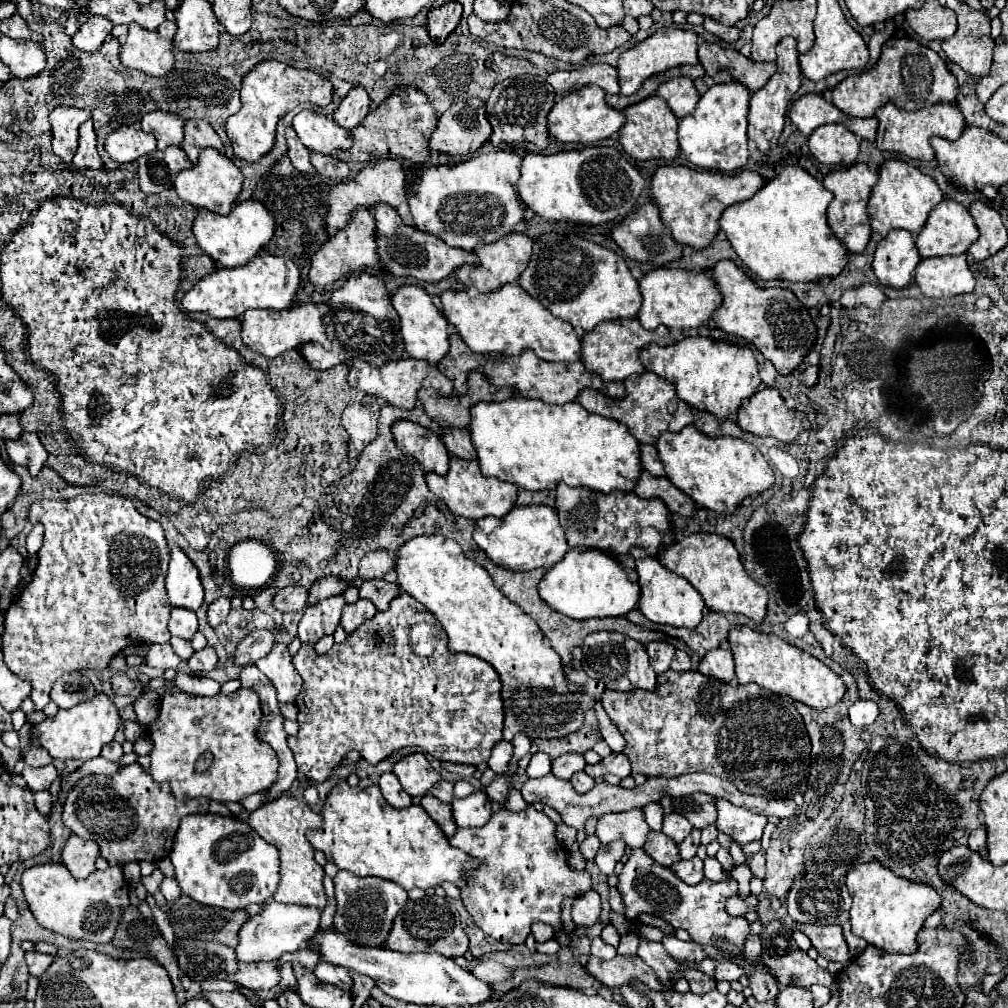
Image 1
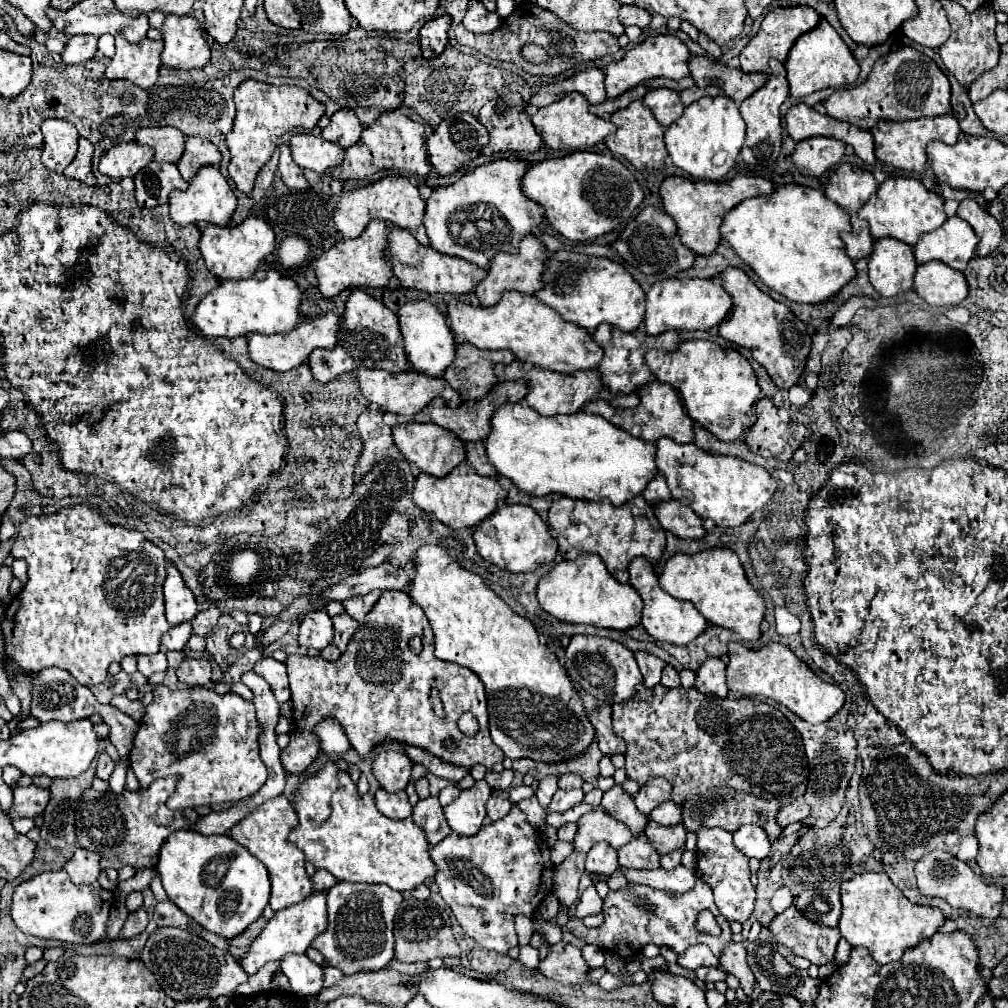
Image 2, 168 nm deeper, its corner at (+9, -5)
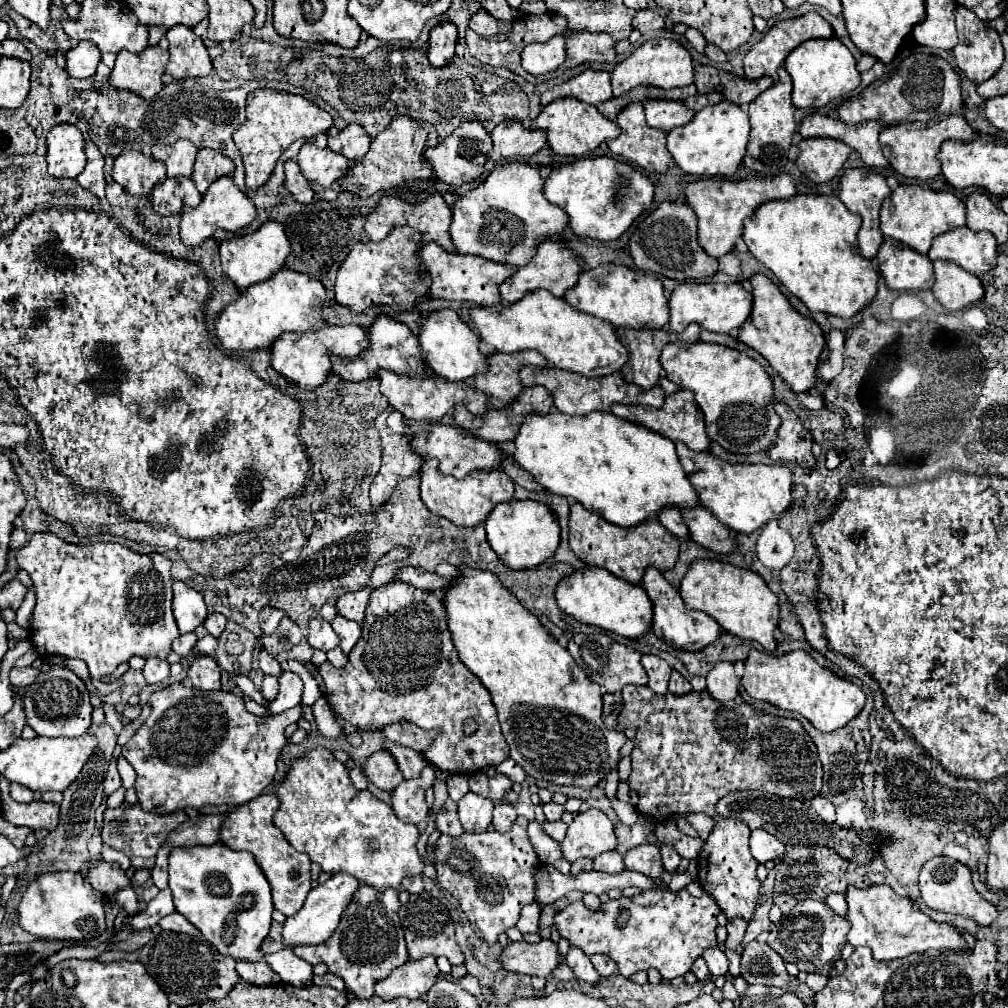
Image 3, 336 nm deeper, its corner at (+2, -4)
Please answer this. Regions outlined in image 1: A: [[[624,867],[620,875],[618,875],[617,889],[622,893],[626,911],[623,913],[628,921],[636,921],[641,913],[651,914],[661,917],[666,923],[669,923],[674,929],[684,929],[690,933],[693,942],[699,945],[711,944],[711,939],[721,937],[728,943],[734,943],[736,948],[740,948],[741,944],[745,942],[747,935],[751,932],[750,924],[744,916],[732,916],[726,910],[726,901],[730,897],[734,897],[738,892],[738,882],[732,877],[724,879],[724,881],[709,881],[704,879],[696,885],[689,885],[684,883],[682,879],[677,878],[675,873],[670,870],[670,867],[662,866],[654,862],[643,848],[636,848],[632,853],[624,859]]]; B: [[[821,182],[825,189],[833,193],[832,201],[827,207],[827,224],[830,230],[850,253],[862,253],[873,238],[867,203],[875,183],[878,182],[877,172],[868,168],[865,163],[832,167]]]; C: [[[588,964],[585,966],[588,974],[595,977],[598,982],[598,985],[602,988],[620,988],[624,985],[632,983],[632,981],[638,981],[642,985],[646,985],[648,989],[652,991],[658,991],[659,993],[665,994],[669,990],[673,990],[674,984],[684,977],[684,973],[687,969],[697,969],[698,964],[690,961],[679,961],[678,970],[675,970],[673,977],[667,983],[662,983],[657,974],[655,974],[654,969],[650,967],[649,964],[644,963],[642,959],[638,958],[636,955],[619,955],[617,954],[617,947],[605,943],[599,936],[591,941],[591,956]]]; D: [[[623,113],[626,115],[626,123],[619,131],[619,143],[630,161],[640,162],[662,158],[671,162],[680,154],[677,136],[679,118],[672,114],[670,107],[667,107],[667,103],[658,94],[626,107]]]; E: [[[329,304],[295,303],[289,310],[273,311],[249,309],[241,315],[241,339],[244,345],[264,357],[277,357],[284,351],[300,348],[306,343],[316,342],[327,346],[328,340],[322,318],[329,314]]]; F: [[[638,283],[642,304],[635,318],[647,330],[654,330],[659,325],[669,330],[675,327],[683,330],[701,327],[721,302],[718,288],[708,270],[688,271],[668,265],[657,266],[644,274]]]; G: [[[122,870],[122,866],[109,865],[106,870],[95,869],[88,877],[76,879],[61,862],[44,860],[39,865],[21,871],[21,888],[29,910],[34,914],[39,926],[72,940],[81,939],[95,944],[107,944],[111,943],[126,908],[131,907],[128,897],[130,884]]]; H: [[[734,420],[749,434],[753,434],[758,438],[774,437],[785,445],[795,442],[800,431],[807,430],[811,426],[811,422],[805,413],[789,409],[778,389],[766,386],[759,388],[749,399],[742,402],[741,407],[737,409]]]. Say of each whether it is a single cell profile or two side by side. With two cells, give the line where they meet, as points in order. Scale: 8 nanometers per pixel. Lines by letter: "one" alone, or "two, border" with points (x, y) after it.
A: one
B: one
C: two, border (617, 954), (609, 959), (591, 956)
D: one
E: one
F: one
G: one
H: one

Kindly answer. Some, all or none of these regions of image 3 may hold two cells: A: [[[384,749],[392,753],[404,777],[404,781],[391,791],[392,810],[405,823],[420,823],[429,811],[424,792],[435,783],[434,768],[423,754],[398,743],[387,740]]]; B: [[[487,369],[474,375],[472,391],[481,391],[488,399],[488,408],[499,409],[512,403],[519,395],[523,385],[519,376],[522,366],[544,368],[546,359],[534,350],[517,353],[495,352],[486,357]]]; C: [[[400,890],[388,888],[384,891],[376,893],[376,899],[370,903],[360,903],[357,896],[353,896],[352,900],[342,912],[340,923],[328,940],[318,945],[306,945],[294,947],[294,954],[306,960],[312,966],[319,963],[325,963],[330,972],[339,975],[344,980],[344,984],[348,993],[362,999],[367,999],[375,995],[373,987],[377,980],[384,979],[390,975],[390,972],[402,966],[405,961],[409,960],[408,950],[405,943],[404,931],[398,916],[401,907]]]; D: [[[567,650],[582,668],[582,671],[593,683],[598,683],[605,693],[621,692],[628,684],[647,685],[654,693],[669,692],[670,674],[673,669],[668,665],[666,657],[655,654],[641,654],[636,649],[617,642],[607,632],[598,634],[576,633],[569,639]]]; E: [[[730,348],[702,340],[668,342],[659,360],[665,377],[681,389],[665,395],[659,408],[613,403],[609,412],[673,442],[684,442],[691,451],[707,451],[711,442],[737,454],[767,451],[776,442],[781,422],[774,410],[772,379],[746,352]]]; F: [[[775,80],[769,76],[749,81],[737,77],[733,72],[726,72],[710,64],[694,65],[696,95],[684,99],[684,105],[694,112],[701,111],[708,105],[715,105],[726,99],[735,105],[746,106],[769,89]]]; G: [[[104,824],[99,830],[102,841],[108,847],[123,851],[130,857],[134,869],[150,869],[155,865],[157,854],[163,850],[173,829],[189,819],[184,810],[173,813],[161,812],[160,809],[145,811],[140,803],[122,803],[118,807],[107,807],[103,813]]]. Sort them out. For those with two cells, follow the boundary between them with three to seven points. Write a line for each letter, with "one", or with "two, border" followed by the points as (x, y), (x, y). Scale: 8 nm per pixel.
A: two, border (429, 765), (422, 770), (418, 777), (406, 778), (404, 780)
B: one
C: one
D: two, border (642, 654), (640, 661), (648, 677), (647, 684)
E: two, border (681, 388), (686, 388), (692, 393), (695, 403), (703, 415), (705, 432), (711, 441)
F: two, border (696, 92), (707, 93), (717, 90), (724, 98)
G: one

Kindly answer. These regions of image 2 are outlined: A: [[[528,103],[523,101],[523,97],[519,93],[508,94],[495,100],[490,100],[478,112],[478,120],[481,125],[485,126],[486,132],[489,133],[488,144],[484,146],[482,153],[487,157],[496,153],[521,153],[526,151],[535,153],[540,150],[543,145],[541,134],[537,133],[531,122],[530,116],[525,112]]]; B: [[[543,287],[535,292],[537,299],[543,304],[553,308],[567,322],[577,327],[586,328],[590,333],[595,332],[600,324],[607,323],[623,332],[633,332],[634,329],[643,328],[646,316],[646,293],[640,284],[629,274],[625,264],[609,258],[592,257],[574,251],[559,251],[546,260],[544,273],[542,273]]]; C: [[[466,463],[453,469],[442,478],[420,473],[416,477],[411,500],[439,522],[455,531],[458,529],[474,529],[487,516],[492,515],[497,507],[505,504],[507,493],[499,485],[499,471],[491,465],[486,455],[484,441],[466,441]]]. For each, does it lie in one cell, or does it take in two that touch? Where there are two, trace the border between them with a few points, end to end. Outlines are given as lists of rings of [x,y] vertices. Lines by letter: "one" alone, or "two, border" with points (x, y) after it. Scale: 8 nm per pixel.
A: one
B: one
C: two, border (465, 463), (480, 475), (494, 476), (496, 478)

